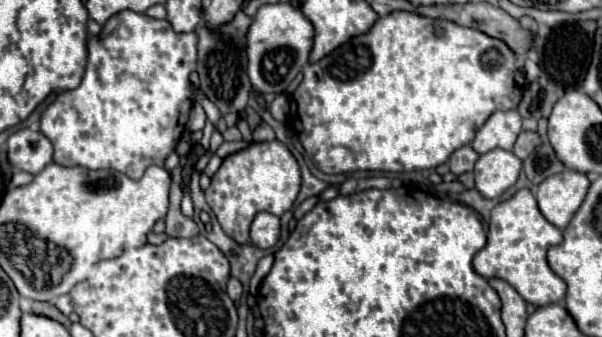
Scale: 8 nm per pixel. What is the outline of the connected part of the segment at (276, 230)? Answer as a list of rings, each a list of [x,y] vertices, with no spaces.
[[[258,213],[250,227],[252,245],[260,245],[260,249],[268,249],[276,245],[280,237],[280,217],[272,213]]]

